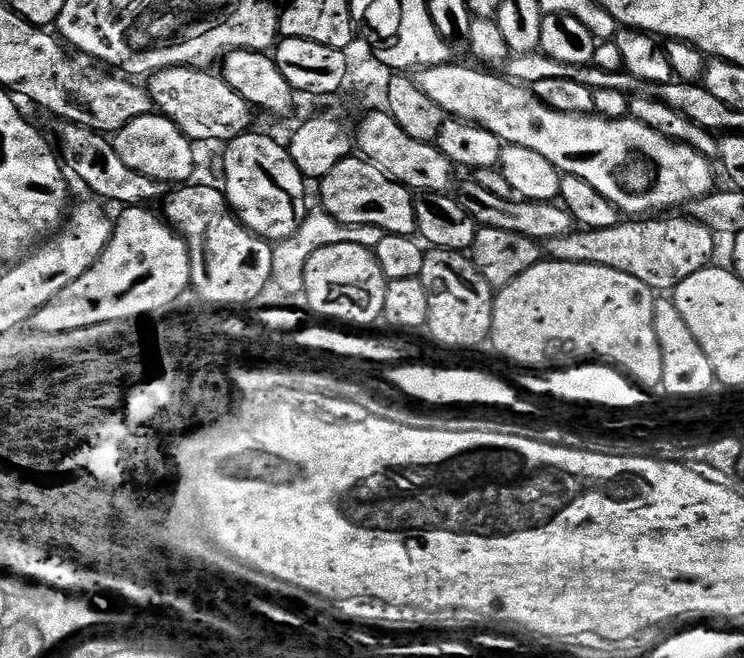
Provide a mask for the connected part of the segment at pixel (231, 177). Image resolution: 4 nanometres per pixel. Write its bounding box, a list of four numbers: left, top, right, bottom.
[222,130,310,242]

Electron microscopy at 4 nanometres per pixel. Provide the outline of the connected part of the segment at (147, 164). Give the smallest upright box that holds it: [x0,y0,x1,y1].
[114,114,196,186]

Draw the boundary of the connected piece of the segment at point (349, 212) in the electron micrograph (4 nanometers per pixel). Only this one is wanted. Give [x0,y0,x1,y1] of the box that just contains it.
[319,154,417,236]

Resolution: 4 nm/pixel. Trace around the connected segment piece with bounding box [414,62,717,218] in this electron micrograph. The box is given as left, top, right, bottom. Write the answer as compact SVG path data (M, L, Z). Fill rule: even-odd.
M453 62L451 64L439 64L433 68L421 68L415 73L414 79L416 85L422 90L422 94L426 94L426 98L430 98L435 105L440 106L444 111L445 117L455 118L458 120L465 120L467 124L476 124L482 130L490 130L490 134L494 134L505 145L517 144L522 146L526 150L534 150L534 154L542 154L542 158L546 158L546 162L553 164L556 169L564 176L577 176L582 178L586 182L590 182L590 186L594 186L594 190L598 190L598 194L602 194L602 198L606 198L614 207L619 208L621 213L627 214L632 218L644 218L649 214L660 214L663 208L672 208L668 210L676 210L681 206L687 206L692 203L693 200L708 196L717 187L716 180L712 177L712 163L713 161L702 155L700 152L694 151L689 144L681 144L675 140L672 140L668 136L658 134L656 130L650 130L648 126L633 120L631 118L625 118L622 120L606 120L602 116L595 114L585 114L583 116L575 116L569 112L559 112L553 108L547 108L537 96L532 95L531 91L527 87L521 86L503 75L497 74L497 76L491 76L491 71L481 70L479 67L471 66L467 68L464 64L459 62Z

